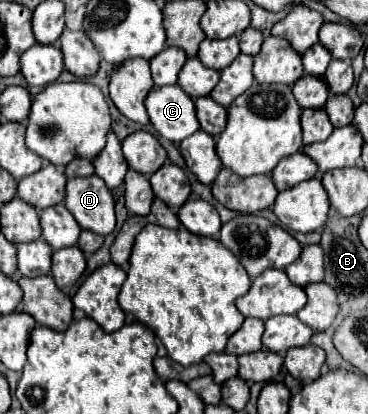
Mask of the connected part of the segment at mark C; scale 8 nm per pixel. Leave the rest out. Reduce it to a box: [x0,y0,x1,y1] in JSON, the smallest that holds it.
[146,85,200,145]

